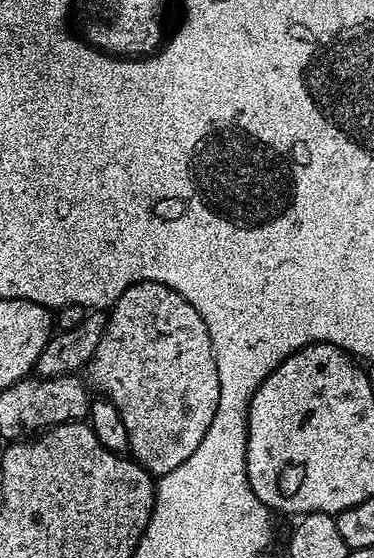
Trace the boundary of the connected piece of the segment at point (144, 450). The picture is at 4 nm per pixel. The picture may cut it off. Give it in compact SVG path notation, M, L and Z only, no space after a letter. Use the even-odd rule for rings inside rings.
M138 282L126 289L124 296L109 307L106 331L100 344L96 344L96 352L88 367L89 374L89 385L95 391L98 389L101 397L116 404L120 420L124 420L128 428L129 453L152 476L180 468L180 464L200 448L200 440L204 440L204 432L208 432L208 424L212 424L212 416L216 416L220 380L208 328L204 328L200 312L196 312L184 296L159 282Z

